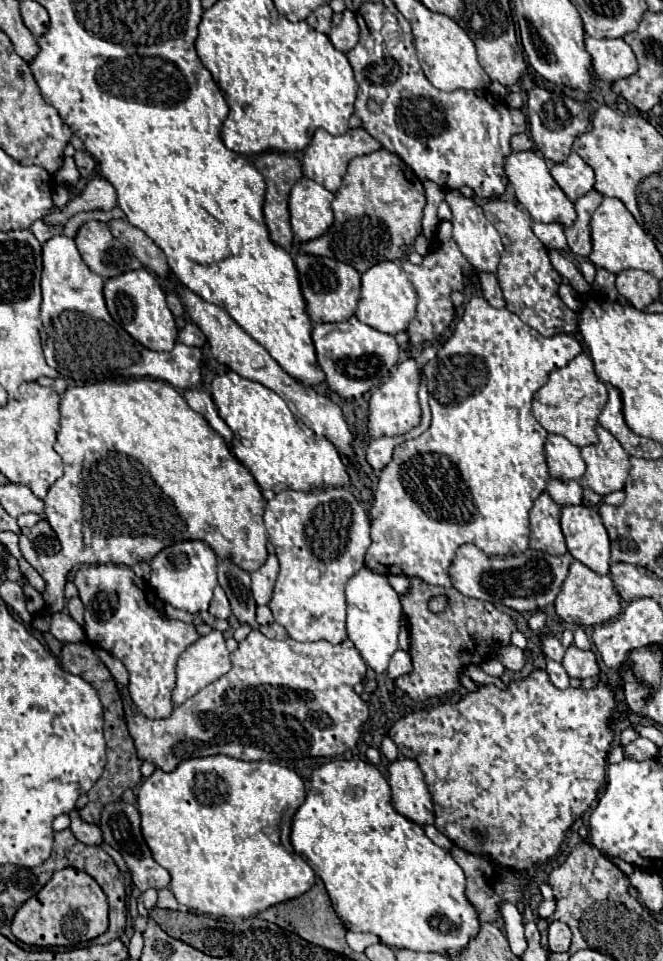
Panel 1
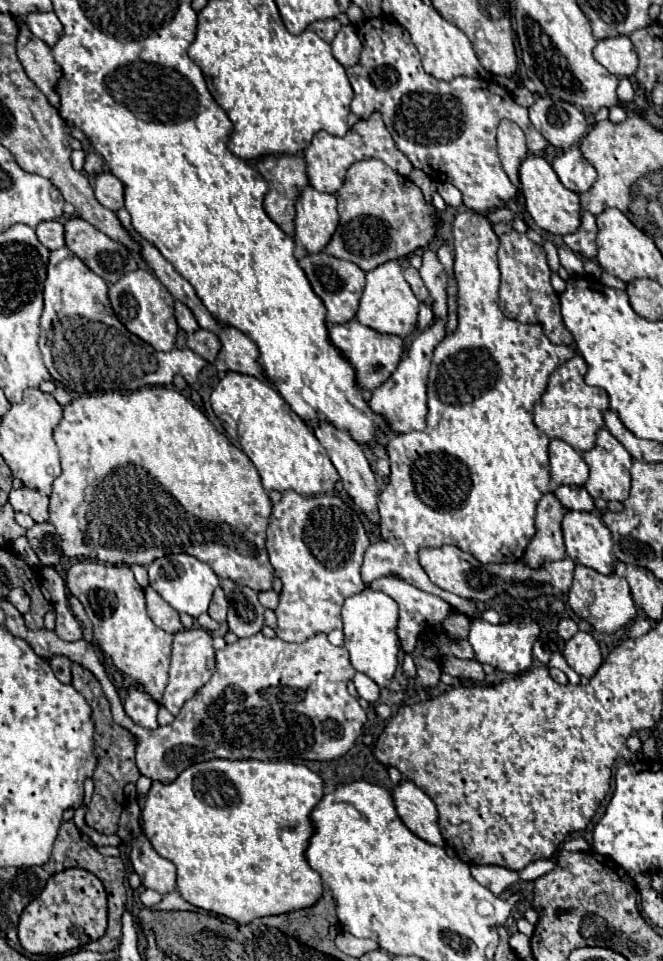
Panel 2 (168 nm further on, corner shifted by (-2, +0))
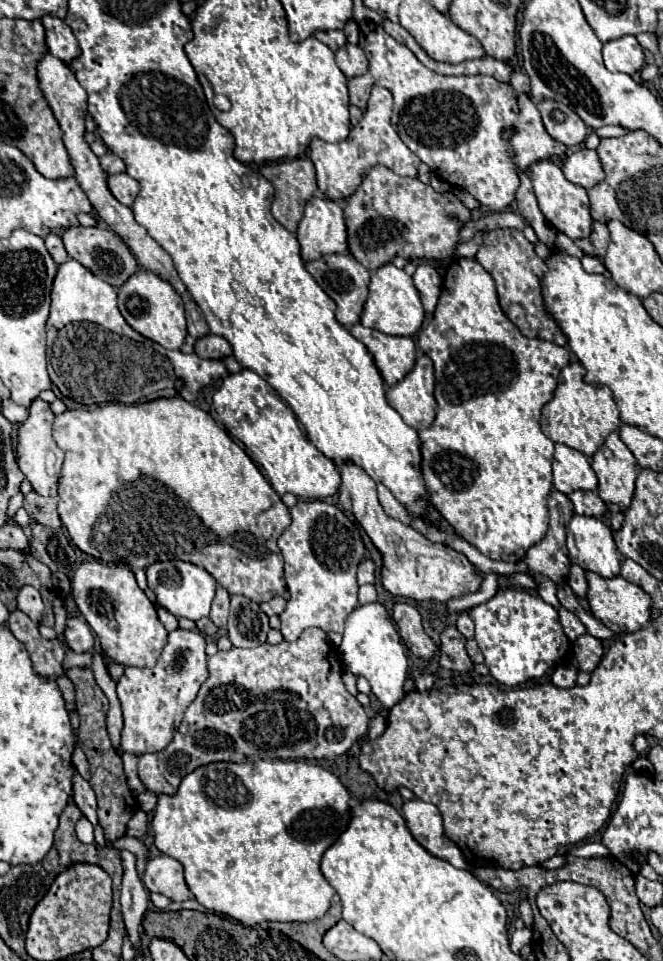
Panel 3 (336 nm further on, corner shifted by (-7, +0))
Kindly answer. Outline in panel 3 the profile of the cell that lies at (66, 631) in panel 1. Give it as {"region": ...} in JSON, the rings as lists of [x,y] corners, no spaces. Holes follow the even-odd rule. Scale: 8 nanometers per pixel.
{"region":[[[67,618],[67,626],[63,632],[67,646],[75,652],[87,652],[93,648],[93,634],[89,624],[83,618]]]}

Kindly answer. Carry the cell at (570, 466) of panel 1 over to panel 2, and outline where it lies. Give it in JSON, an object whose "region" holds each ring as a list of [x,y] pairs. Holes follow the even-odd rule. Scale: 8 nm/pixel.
{"region":[[[550,440],[549,464],[550,476],[558,486],[584,486],[588,480],[588,466],[582,454],[562,440]]]}

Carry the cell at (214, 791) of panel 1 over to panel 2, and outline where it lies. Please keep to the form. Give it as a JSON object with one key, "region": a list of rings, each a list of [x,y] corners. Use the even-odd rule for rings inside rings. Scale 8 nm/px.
{"region":[[[208,760],[208,762],[200,762],[194,764],[190,768],[186,768],[174,782],[170,784],[160,784],[160,782],[152,782],[150,792],[146,794],[146,804],[142,810],[142,822],[144,822],[144,832],[152,844],[152,848],[168,858],[176,868],[178,868],[178,892],[182,894],[182,898],[206,912],[218,914],[218,916],[226,916],[232,918],[240,924],[248,924],[256,918],[264,918],[264,916],[274,916],[274,914],[286,914],[286,912],[294,912],[294,910],[302,910],[302,908],[310,908],[314,906],[324,888],[322,888],[322,878],[318,872],[314,872],[308,862],[306,862],[306,848],[308,842],[314,834],[314,824],[310,820],[310,814],[314,810],[314,806],[322,800],[324,796],[324,782],[318,774],[314,774],[310,768],[302,766],[302,764],[292,764],[292,762],[260,762],[260,760]]]}

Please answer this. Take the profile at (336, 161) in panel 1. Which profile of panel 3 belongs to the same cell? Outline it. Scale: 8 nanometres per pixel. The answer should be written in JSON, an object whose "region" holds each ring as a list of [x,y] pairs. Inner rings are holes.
{"region":[[[373,86],[365,116],[357,126],[351,128],[351,134],[349,134],[347,140],[331,144],[331,142],[315,138],[311,142],[309,158],[311,158],[311,162],[315,164],[315,170],[317,170],[319,190],[327,198],[339,200],[339,198],[351,196],[357,190],[357,186],[361,184],[363,174],[375,164],[383,164],[383,166],[391,168],[397,176],[417,176],[421,160],[403,144],[403,140],[393,130],[393,126],[391,126],[391,106],[393,106],[391,92],[381,88],[381,86]]]}

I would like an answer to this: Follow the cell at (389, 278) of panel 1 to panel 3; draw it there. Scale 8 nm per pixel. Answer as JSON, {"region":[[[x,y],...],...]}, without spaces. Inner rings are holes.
{"region":[[[385,264],[371,272],[371,284],[369,284],[369,298],[365,302],[361,324],[375,328],[383,334],[391,336],[413,336],[419,332],[423,324],[423,304],[419,298],[419,292],[413,284],[413,278],[405,274],[405,270],[399,270],[395,264]]]}

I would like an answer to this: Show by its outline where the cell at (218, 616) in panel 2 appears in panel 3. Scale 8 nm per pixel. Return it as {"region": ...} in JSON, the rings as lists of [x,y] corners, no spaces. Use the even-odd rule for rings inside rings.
{"region":[[[217,586],[217,596],[213,600],[209,618],[215,622],[215,626],[225,628],[227,616],[229,616],[229,592],[223,586]]]}

